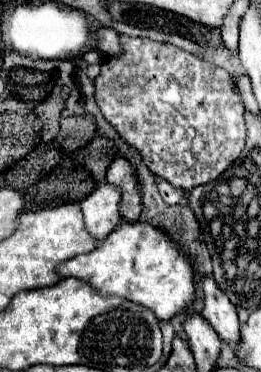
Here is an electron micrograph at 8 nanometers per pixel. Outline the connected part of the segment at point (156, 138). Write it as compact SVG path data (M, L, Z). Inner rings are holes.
M119 36L123 54L109 56L101 64L95 82L95 100L105 120L117 134L139 152L143 164L161 180L167 180L177 190L189 192L199 184L219 178L241 154L245 146L243 106L231 90L229 72L201 60L169 42L151 38Z

